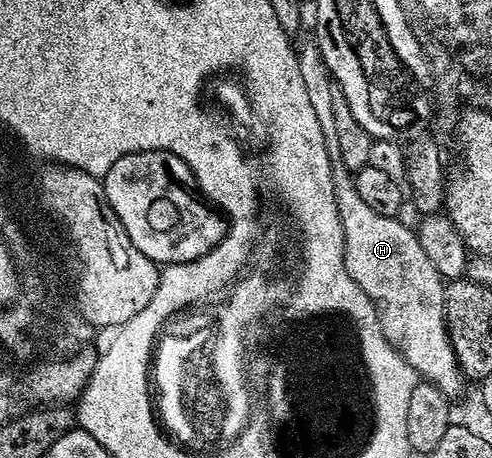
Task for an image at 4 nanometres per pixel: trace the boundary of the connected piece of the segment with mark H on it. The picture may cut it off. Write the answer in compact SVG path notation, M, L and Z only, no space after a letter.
M315 40L299 44L299 72L305 82L310 105L317 114L318 125L326 141L331 159L334 197L338 204L339 220L345 237L345 265L351 279L376 305L380 327L387 340L425 382L435 385L449 399L457 398L464 389L464 378L457 365L456 354L449 341L445 325L445 282L426 256L415 231L367 208L359 196L353 174L345 167L335 132L334 80L325 65Z

